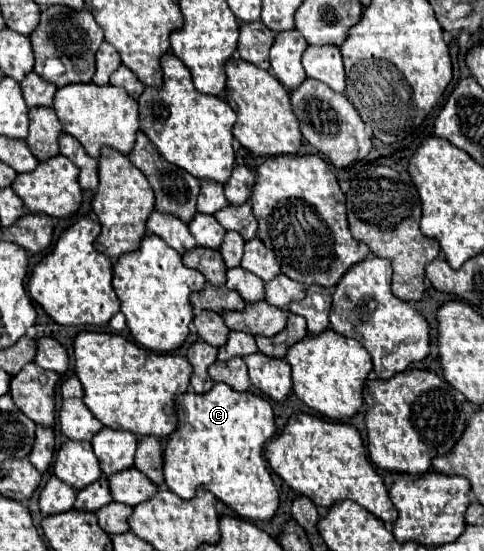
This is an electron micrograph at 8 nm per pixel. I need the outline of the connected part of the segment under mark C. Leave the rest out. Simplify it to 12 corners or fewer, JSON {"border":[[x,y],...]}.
{"border":[[225,383],[177,399],[165,483],[269,521],[267,399]]}

